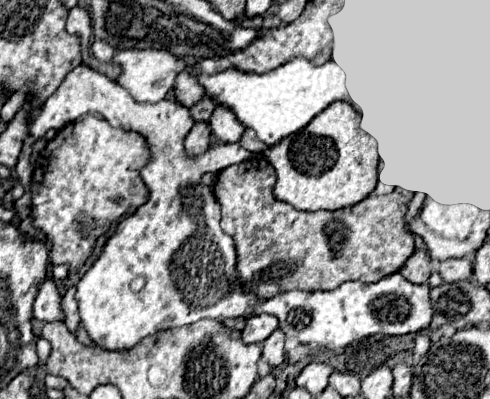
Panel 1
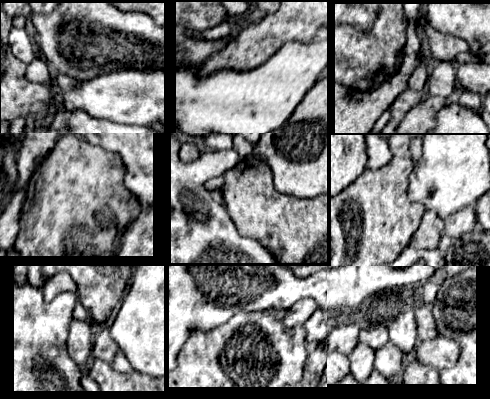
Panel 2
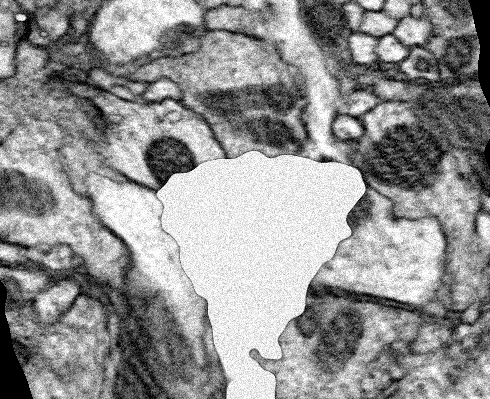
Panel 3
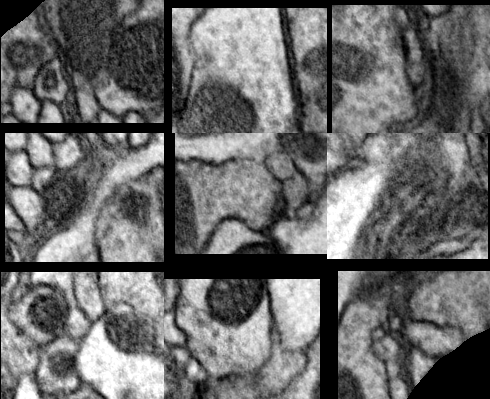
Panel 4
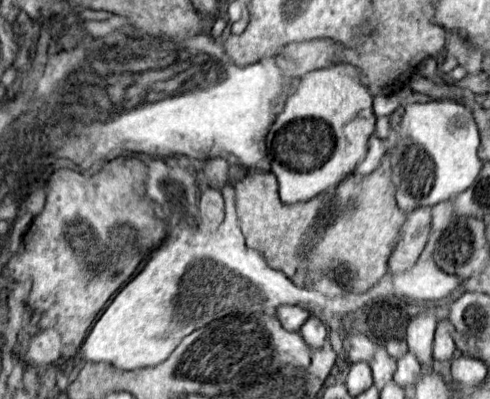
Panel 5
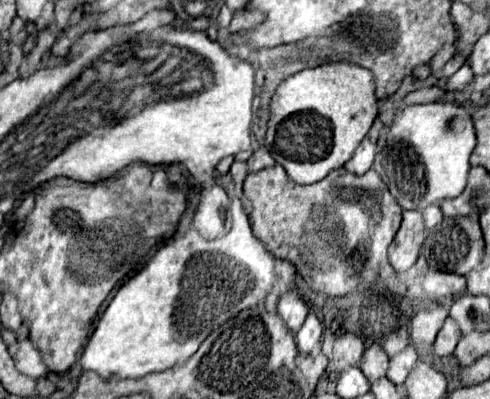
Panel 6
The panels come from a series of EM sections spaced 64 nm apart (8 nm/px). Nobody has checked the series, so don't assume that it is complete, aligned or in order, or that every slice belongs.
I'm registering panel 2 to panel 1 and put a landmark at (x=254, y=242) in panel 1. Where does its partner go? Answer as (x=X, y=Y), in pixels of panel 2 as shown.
(x=277, y=239)

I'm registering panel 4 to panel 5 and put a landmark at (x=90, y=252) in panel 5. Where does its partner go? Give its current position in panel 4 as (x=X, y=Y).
(x=342, y=60)

